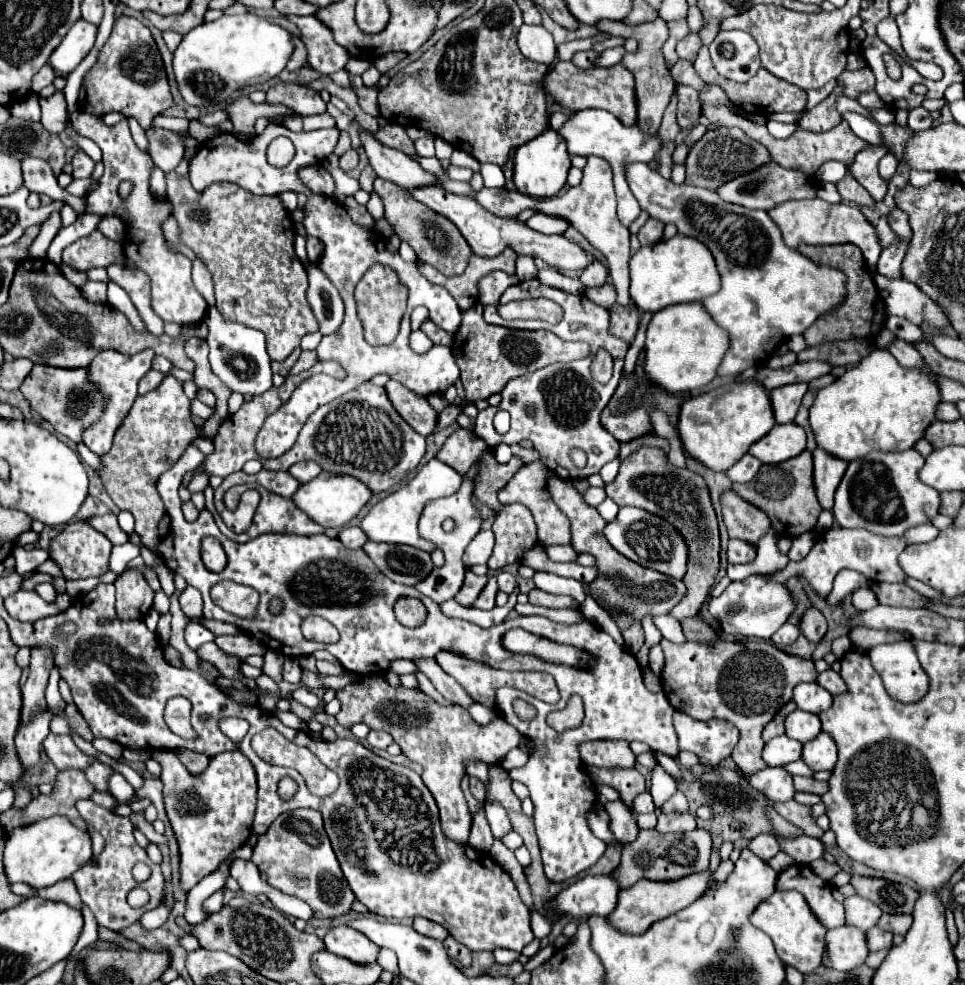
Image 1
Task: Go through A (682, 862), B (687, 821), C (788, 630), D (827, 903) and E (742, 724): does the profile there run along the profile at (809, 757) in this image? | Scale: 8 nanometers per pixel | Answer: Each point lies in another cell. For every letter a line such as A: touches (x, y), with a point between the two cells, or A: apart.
A: apart
B: apart
C: apart
D: apart
E: apart

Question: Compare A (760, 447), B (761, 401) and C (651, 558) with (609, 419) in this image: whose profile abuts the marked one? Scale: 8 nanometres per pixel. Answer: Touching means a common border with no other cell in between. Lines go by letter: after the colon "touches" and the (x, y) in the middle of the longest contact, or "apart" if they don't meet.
A: apart
B: touches (678, 412)
C: apart

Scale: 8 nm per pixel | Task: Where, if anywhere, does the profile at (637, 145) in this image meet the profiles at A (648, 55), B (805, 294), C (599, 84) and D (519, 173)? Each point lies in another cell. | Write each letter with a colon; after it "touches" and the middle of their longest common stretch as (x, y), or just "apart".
A: touches (643, 130)
B: touches (629, 186)
C: touches (612, 114)
D: touches (564, 141)

